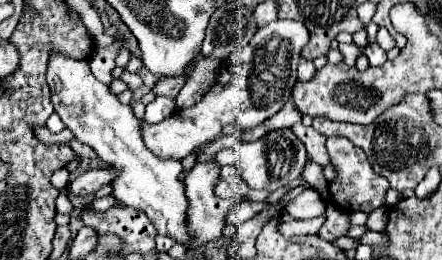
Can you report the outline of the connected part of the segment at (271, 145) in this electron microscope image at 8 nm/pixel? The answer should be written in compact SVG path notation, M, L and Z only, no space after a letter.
M285 128L285 130L273 130L255 142L243 142L239 146L237 172L241 174L243 182L249 188L273 192L273 190L289 186L303 172L305 162L307 162L305 144L293 134L291 128Z

